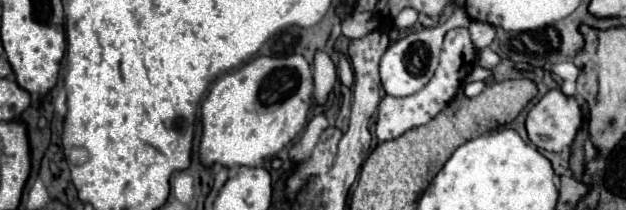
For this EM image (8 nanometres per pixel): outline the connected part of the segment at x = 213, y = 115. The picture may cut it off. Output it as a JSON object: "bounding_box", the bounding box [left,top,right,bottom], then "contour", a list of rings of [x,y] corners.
{"bounding_box":[201,55,313,167],"contour":[[[303,55],[257,57],[249,63],[245,63],[243,67],[239,67],[235,73],[225,73],[211,85],[207,97],[201,105],[201,121],[203,121],[201,161],[205,165],[221,163],[225,167],[263,165],[267,157],[281,151],[303,131],[303,127],[307,123],[307,113],[311,107],[311,91],[313,91],[313,75],[311,75],[311,67]]]}

